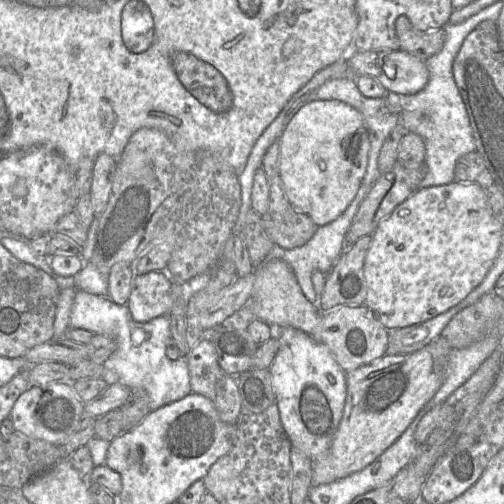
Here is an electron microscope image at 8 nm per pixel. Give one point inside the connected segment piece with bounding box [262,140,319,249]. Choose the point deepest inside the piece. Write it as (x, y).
(288, 227)

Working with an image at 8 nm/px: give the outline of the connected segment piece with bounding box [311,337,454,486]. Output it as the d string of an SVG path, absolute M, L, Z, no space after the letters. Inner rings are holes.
M439 337L410 354L385 354L346 373L347 396L342 419L328 453L314 459L311 486L328 484L374 462L408 428L441 387L452 348Z

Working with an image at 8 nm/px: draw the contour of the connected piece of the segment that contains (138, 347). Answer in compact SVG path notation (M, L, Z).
M77 290L69 324L72 328L81 328L94 334L108 335L116 339L116 350L103 363L102 379L108 385L120 382L133 394L144 394L149 400L151 411L190 394L192 390L186 357L169 359L165 353L165 344L168 340L164 338L166 332L158 326L157 331L152 331L152 328L145 328L140 322L133 324L130 314L126 304L117 304L108 296Z

